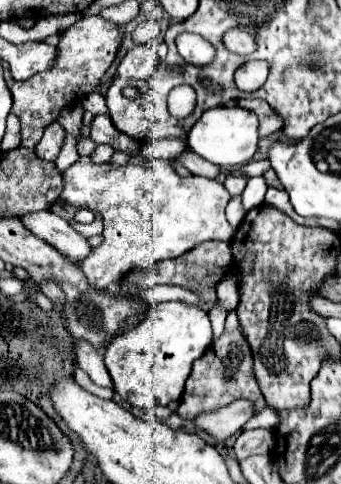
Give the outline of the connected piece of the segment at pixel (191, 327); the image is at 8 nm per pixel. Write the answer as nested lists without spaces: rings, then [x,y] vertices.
[[[163,302],[137,328],[117,336],[103,352],[103,360],[113,378],[115,392],[127,404],[143,410],[167,406],[181,398],[191,366],[209,348],[211,338],[211,322],[205,310],[185,302]]]

